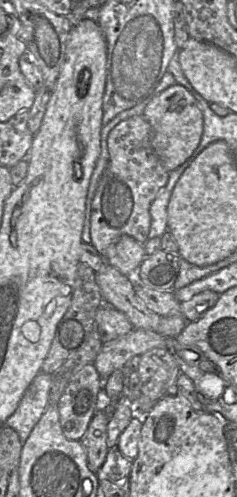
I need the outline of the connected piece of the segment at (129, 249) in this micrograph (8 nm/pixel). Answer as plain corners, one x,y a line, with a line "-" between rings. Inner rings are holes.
129,235
120,236
106,252
106,261
124,275
135,275
146,257
144,244

